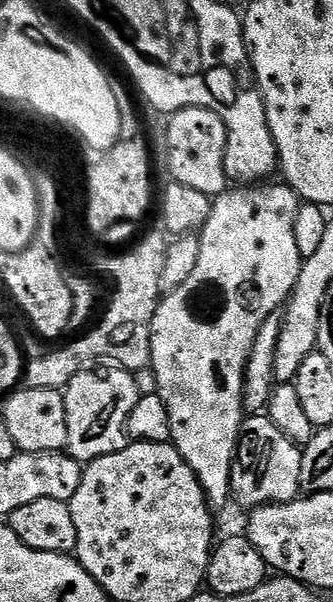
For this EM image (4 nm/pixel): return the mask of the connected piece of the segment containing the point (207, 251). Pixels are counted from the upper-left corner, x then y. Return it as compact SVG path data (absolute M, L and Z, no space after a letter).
M272 182L270 185L239 185L234 189L228 189L221 195L214 196L213 202L206 212L207 220L203 223L203 231L198 232L201 254L197 257L197 265L193 274L187 278L185 285L181 285L176 291L164 294L159 301L159 308L155 311L153 325L151 326L151 370L157 377L159 397L168 410L169 425L171 426L170 442L185 457L189 469L201 481L201 489L205 493L207 502L212 508L219 509L231 499L231 470L235 460L235 446L239 444L239 430L243 427L245 412L243 410L243 383L247 380L247 362L251 356L251 350L255 344L257 333L261 325L270 315L276 314L291 297L291 291L297 285L297 277L303 268L303 259L297 253L297 240L293 238L293 221L297 221L297 209L301 205L300 196L295 190L282 182Z

